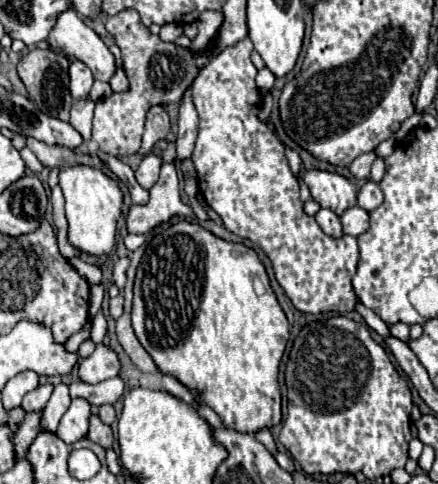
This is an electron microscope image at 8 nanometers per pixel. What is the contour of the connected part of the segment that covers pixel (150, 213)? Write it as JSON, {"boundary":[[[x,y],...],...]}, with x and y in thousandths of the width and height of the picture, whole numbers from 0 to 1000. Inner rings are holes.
{"boundary":[[[379,337],[365,349],[365,370],[342,390],[342,411],[329,424],[301,424],[288,444],[288,477],[329,486],[365,461],[379,461],[388,448],[443,448],[438,432],[416,419],[406,399],[406,362],[402,341]]]}

